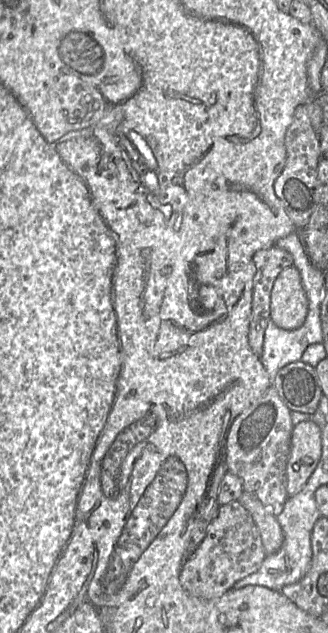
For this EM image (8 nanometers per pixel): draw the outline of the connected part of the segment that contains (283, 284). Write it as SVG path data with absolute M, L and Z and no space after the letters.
M295 266L276 278L270 296L270 320L284 330L300 328L308 314L308 299Z

